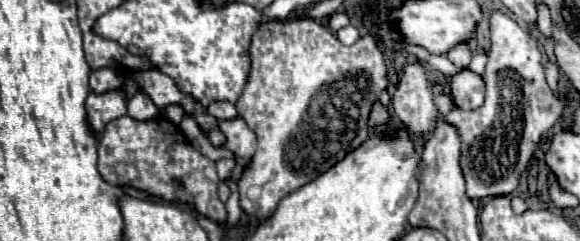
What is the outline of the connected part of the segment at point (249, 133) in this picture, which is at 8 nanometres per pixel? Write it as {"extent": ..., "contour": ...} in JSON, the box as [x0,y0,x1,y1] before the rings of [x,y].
{"extent":[217,116,257,166],"contour":[[[235,116],[231,120],[217,120],[217,126],[225,136],[225,144],[221,148],[231,150],[237,156],[237,164],[247,166],[249,158],[255,154],[257,148],[255,132],[241,116]]]}

